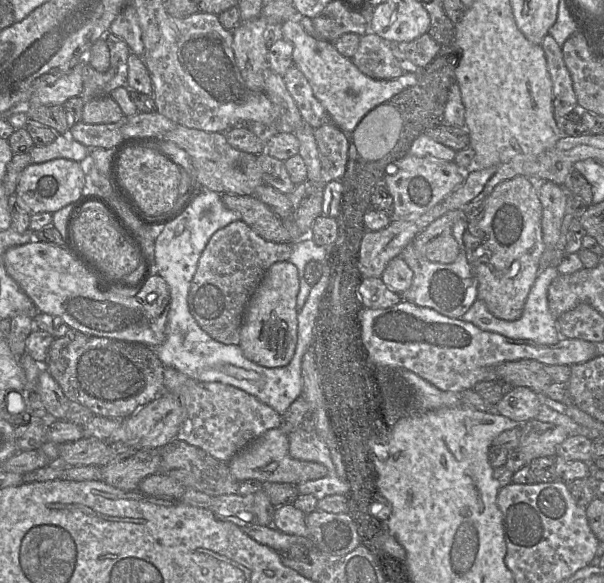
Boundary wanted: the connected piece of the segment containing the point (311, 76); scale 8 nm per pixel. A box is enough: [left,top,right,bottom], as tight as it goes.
[281,19,418,134]

